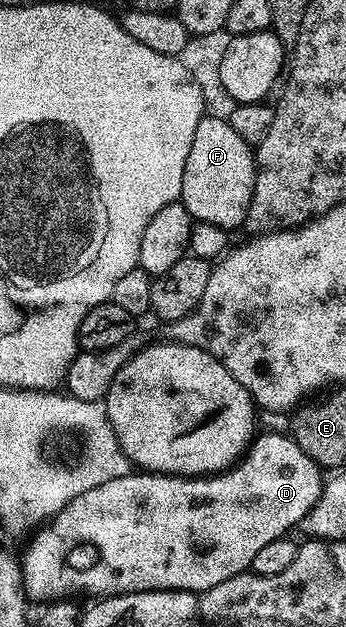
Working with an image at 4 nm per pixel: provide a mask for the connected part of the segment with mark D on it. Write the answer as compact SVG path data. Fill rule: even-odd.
M263 434L252 441L249 449L234 466L218 473L206 476L180 476L177 474L152 474L150 472L132 472L124 478L111 480L89 492L74 498L61 512L50 519L42 528L34 531L35 539L31 542L29 554L22 557L23 588L28 599L40 598L43 604L66 599L68 596L79 596L82 590L99 594L95 596L114 596L117 594L140 594L150 590L189 590L202 592L213 588L213 584L221 584L221 580L229 580L233 576L250 571L253 556L278 538L286 538L291 529L298 527L307 514L317 504L321 489L321 468L305 454L296 444L295 439L283 434Z

